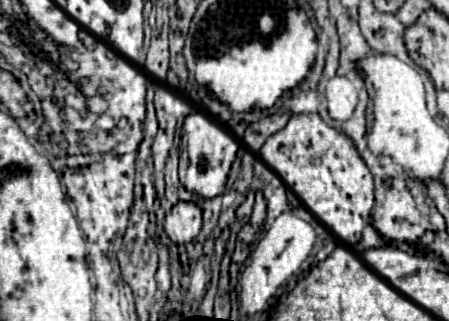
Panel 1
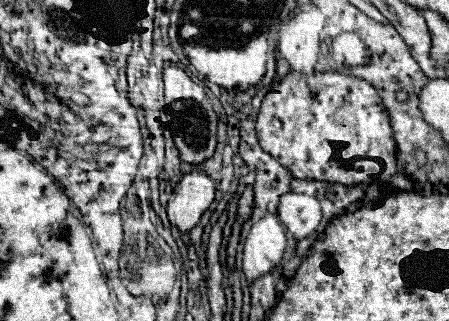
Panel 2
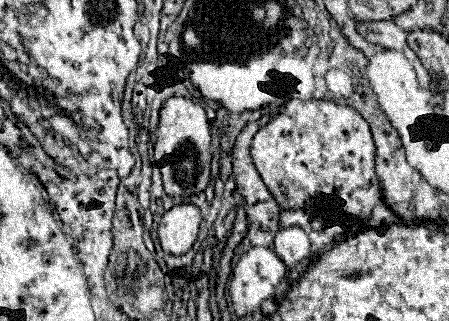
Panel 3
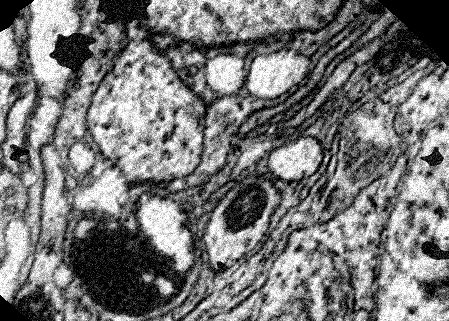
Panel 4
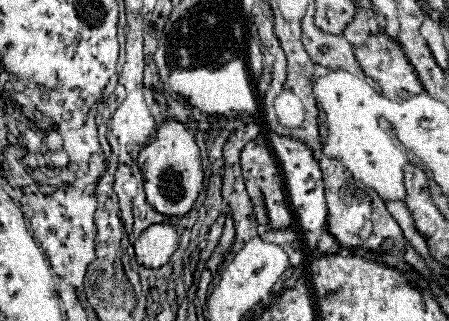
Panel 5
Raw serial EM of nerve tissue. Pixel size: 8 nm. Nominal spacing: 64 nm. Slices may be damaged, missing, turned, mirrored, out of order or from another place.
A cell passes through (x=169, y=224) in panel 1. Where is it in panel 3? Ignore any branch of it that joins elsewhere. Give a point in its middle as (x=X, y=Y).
(x=179, y=230)

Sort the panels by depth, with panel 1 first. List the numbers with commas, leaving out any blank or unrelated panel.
1, 5, 3, 4, 2

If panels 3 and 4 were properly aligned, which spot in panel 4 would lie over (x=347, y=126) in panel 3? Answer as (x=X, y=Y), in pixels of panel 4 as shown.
(x=106, y=120)

